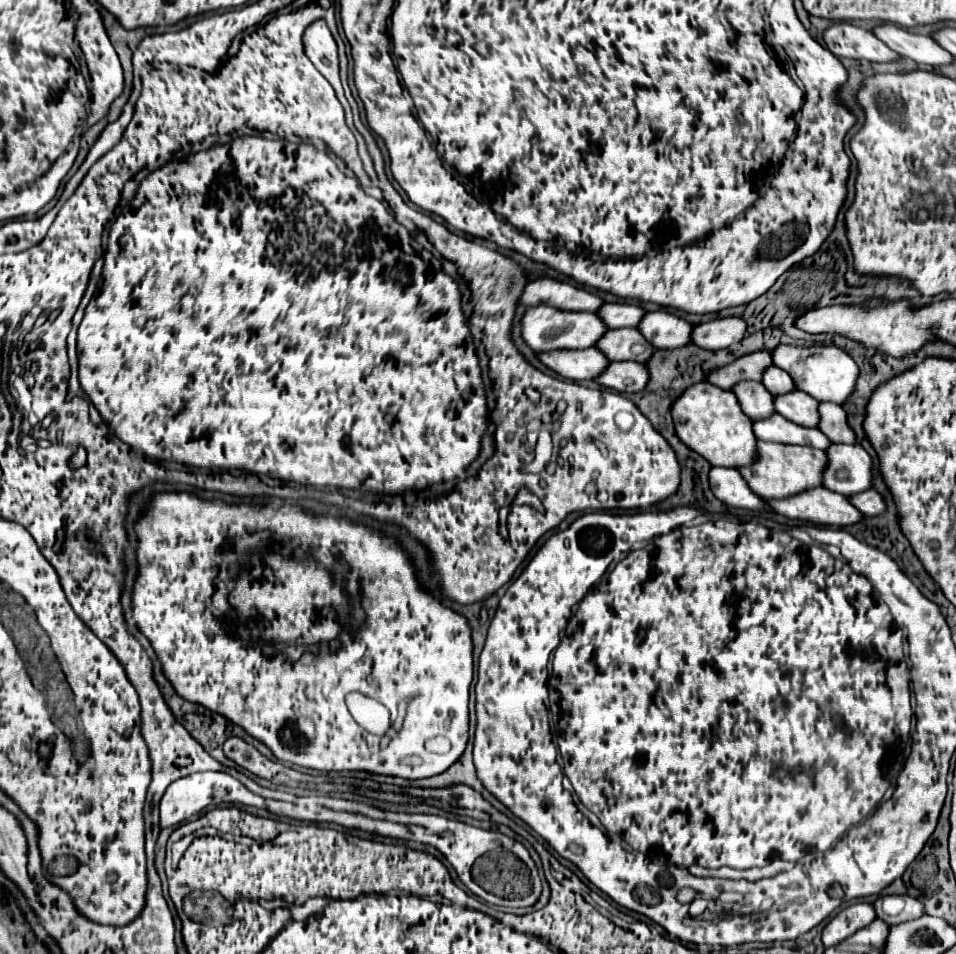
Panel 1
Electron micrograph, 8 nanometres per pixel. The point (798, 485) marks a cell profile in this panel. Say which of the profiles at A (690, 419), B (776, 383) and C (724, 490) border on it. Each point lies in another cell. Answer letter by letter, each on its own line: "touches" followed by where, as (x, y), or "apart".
A: touches (753, 460)
B: apart
C: touches (748, 485)

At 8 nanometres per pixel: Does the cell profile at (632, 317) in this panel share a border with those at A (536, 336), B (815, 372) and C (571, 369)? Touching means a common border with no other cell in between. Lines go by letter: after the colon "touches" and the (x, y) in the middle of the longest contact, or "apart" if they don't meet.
A: touches (602, 320)
B: apart
C: apart

